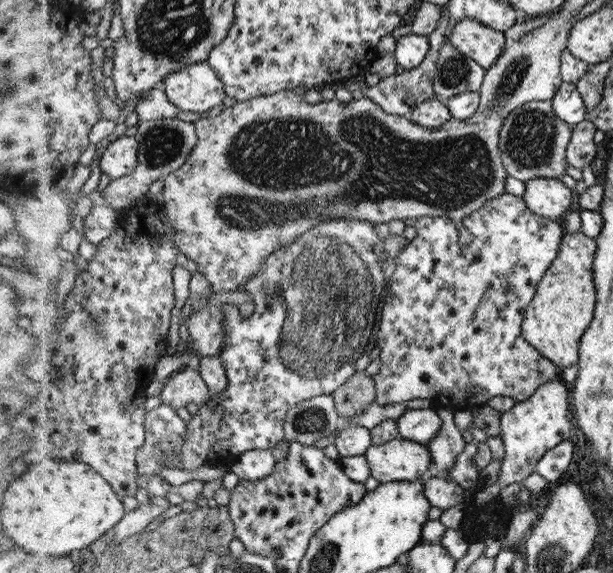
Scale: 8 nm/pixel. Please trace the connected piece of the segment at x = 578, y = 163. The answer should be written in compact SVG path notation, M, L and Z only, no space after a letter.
M585 118L582 122L572 126L572 138L566 150L566 162L581 171L589 166L597 155L596 144L594 144L594 133L597 128L592 122Z

